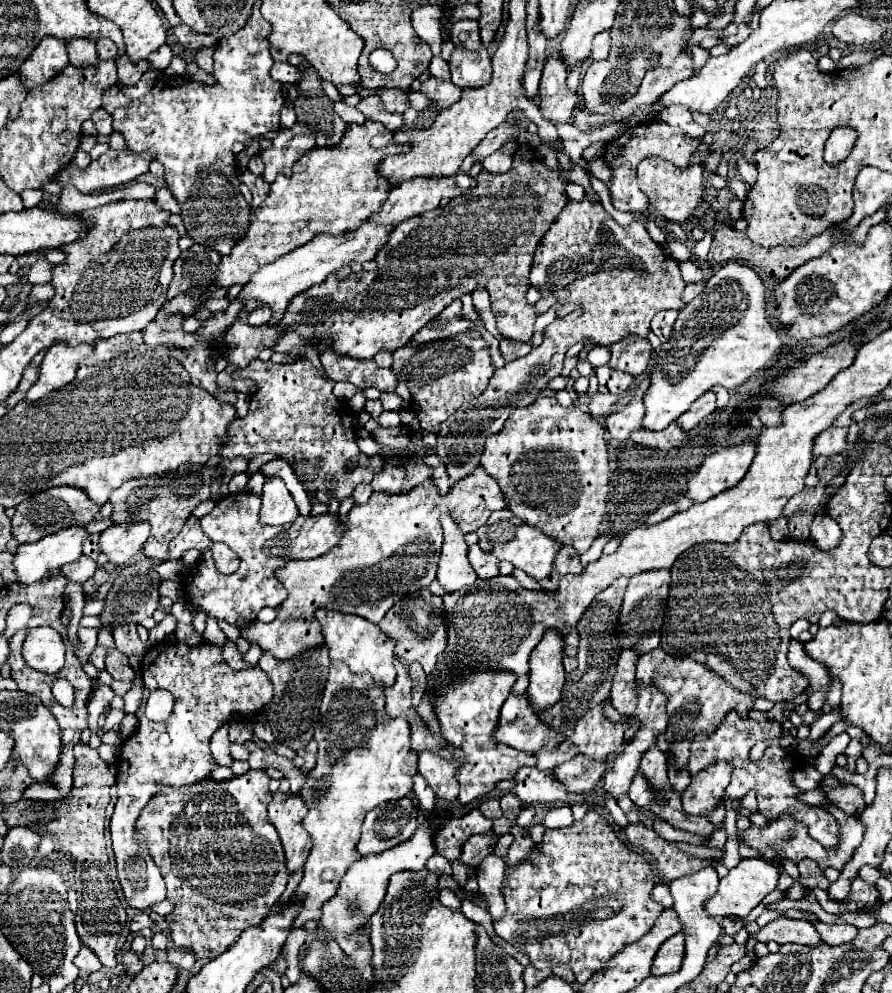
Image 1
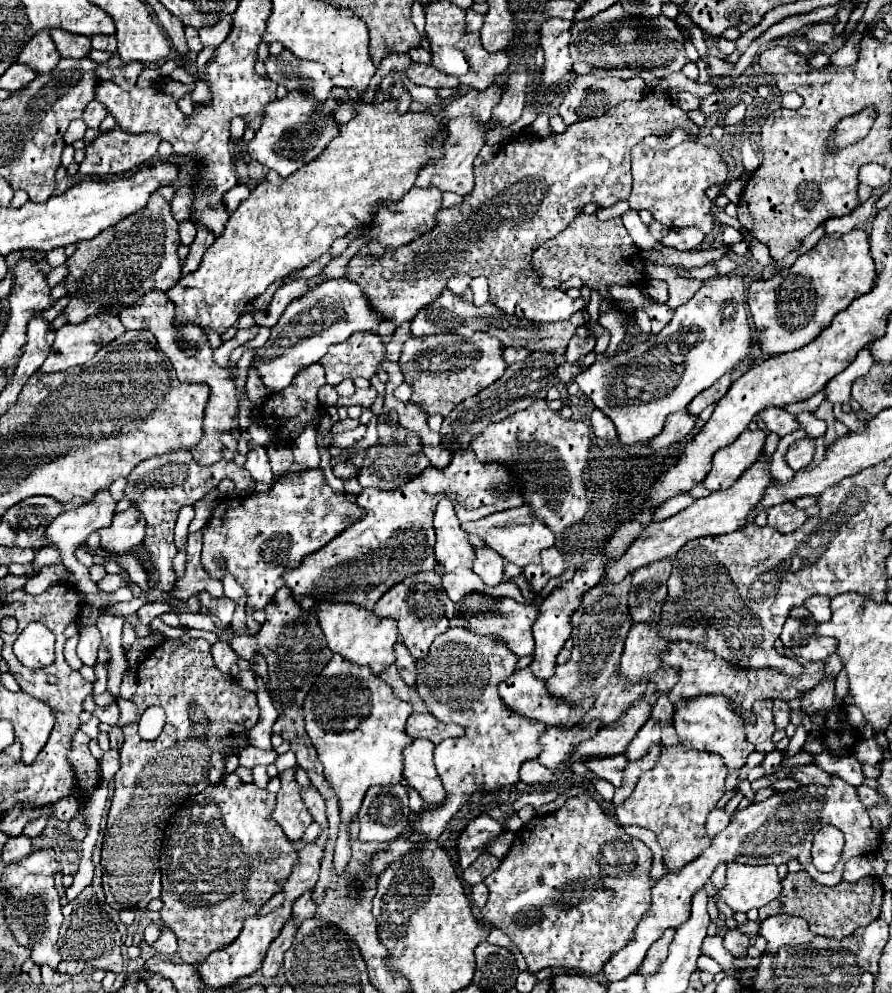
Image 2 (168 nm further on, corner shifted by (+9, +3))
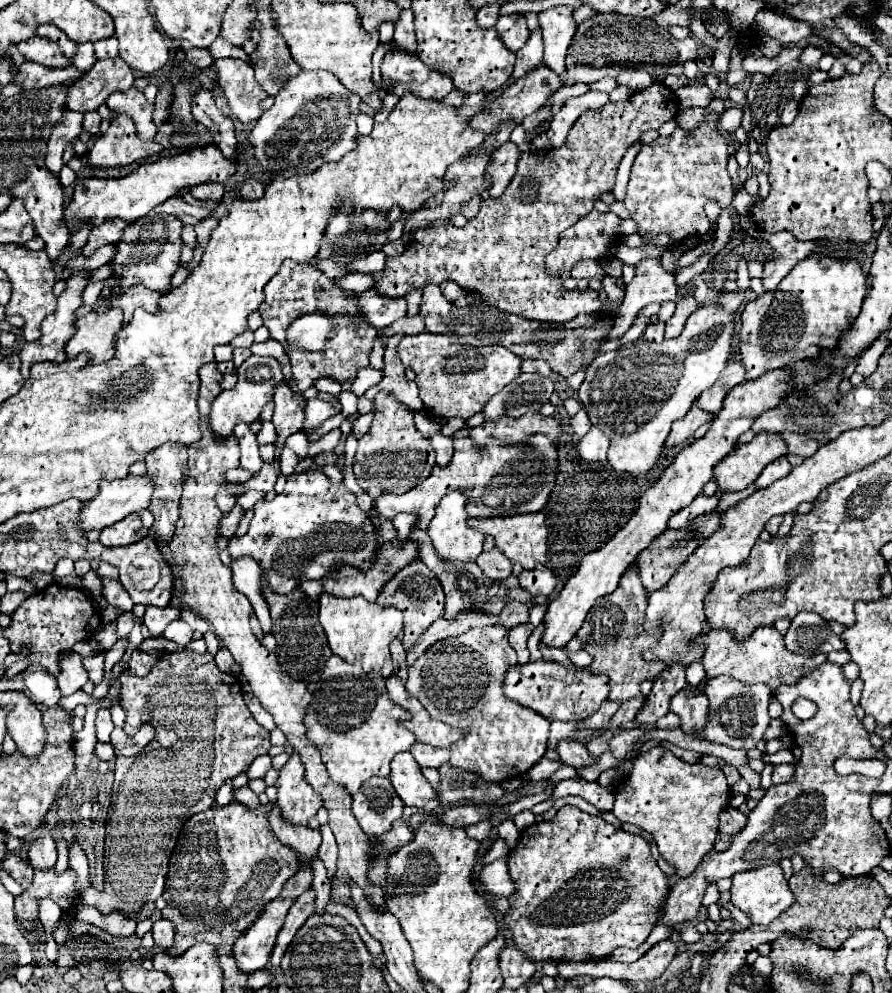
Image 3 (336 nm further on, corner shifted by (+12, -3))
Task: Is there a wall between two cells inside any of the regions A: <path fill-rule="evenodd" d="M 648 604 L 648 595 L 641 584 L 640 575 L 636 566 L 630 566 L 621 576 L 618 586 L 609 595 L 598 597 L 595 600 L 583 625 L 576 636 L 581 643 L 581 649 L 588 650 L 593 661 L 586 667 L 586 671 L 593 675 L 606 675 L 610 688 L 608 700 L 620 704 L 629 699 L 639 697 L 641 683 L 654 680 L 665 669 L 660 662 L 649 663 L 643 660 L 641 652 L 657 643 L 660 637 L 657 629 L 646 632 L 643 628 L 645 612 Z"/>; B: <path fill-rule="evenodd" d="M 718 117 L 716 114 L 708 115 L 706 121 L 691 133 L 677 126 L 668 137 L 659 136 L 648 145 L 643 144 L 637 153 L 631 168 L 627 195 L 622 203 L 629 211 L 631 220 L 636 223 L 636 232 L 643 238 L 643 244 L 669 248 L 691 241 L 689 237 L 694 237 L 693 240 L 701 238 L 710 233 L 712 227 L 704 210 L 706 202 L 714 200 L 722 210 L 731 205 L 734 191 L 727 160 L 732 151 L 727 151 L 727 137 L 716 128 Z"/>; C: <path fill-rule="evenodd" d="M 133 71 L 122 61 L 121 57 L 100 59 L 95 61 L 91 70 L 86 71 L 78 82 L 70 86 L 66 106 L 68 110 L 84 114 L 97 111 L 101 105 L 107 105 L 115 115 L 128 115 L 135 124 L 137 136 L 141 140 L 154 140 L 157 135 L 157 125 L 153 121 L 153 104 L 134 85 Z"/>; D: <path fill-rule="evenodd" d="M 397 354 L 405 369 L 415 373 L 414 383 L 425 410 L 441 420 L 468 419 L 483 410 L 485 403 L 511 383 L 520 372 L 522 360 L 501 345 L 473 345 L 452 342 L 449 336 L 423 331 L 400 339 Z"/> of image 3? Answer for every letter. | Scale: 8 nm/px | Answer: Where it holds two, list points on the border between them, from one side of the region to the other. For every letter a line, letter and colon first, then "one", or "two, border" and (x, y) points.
A: one
B: one
C: two, border (134, 86), (124, 91), (113, 92), (104, 101), (104, 104)
D: one

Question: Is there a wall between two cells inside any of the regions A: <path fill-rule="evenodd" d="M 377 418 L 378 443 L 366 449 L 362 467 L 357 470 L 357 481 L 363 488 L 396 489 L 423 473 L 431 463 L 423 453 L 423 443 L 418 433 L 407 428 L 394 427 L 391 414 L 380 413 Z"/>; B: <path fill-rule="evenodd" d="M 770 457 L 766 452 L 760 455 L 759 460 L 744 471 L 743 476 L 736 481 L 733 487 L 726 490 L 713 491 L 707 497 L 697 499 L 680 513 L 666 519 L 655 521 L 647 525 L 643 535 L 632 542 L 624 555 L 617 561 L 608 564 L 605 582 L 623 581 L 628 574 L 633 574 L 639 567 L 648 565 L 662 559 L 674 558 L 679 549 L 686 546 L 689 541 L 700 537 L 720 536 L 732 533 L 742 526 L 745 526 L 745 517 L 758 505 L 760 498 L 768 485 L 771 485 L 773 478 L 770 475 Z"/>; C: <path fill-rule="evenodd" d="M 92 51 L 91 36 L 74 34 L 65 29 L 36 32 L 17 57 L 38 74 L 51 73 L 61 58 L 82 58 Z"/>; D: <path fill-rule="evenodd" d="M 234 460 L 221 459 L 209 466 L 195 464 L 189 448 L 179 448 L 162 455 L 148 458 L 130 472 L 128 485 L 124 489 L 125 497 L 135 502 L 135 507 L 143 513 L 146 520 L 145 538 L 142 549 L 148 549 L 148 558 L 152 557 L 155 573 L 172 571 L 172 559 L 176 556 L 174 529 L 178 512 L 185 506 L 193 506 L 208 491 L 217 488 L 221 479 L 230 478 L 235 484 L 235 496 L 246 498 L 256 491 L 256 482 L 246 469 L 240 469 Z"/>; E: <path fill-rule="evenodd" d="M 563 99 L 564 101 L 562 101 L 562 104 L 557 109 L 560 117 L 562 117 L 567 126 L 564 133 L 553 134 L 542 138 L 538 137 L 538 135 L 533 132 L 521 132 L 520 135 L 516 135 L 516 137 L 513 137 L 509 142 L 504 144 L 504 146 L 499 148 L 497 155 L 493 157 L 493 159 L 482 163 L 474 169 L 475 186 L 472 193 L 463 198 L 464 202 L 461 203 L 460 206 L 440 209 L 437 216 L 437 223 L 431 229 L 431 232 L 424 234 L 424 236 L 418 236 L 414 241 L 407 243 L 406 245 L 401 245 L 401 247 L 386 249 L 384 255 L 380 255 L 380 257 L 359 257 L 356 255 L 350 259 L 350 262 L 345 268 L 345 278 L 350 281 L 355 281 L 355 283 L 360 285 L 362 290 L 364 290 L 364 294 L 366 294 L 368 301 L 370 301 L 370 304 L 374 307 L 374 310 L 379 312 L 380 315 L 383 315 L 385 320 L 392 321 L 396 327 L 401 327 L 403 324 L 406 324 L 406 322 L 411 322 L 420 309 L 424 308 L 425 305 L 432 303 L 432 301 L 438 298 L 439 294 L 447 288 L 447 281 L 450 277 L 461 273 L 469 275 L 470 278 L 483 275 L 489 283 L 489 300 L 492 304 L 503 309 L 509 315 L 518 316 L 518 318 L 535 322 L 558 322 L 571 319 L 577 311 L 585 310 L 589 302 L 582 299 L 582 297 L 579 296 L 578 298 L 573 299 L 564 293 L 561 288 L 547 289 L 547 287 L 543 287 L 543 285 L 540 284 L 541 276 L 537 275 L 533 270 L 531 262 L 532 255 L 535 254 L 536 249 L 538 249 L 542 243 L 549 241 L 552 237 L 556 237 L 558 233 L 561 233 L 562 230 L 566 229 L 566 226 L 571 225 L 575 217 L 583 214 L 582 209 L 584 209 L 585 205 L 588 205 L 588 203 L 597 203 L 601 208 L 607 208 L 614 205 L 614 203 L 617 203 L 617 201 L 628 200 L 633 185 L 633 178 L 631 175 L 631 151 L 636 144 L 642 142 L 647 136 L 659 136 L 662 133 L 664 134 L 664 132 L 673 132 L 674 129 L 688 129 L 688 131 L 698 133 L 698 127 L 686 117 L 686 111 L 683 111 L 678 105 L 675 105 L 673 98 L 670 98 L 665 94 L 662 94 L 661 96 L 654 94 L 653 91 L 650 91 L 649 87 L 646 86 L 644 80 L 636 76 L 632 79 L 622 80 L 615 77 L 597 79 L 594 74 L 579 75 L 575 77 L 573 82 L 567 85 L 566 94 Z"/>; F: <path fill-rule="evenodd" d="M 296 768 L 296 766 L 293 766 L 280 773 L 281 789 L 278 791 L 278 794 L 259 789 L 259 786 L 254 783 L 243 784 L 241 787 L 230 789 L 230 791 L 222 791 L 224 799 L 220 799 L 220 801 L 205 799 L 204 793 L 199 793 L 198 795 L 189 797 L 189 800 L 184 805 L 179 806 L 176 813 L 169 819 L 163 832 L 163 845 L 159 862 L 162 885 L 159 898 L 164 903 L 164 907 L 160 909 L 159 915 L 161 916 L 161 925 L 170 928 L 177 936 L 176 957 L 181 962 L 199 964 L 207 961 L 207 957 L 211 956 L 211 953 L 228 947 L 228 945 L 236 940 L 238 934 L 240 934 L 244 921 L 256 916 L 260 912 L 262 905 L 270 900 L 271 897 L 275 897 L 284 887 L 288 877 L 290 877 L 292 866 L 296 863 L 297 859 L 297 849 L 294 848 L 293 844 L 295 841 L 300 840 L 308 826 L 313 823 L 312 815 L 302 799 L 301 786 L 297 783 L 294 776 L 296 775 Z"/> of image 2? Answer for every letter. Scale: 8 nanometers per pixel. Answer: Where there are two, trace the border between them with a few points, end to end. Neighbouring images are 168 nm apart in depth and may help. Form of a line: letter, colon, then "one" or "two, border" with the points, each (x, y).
A: one
B: one
C: two, border (49, 30), (51, 39), (61, 57)
D: one
E: two, border (649, 90), (636, 100), (619, 102), (600, 116), (584, 118), (567, 126)
F: two, border (277, 794), (271, 816), (292, 844)

